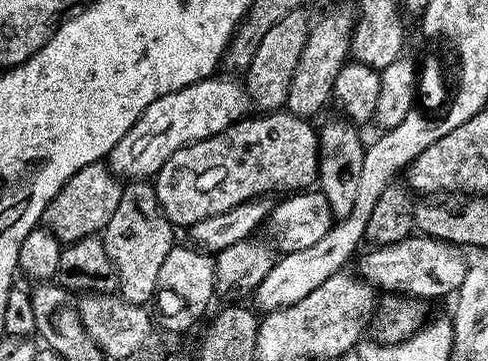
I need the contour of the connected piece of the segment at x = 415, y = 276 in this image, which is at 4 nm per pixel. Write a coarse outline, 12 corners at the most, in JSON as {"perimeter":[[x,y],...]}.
{"perimeter":[[427,235],[371,249],[358,275],[420,300],[454,295],[464,249]]}

